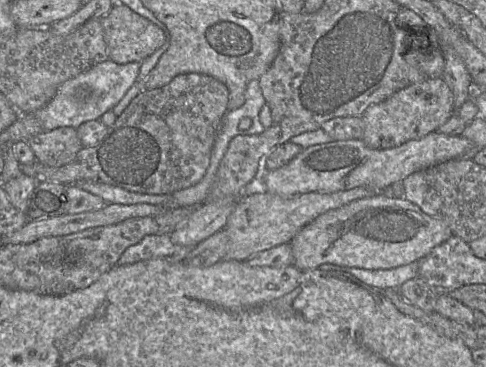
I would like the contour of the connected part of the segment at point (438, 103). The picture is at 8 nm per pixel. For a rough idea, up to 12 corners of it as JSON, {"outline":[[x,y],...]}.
{"outline":[[443,77],[407,86],[363,114],[362,140],[388,149],[454,113]]}

